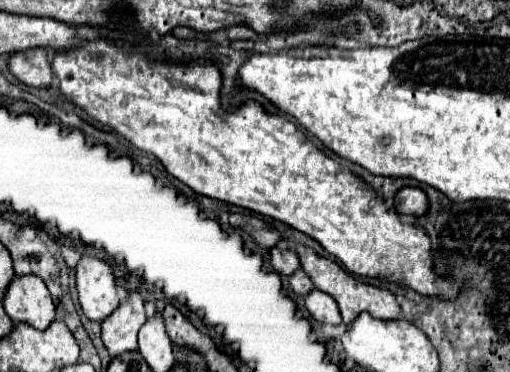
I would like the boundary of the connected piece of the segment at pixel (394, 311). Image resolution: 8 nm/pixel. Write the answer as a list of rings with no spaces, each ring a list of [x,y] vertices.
[[[299,246],[297,248],[297,254],[301,258],[301,268],[307,272],[307,276],[313,280],[315,288],[321,290],[321,292],[327,292],[329,296],[335,298],[335,302],[339,304],[339,310],[341,310],[341,316],[343,316],[343,324],[351,324],[361,312],[367,312],[371,314],[373,318],[377,320],[397,320],[401,316],[401,308],[395,300],[395,296],[389,292],[389,290],[383,290],[383,288],[375,288],[371,284],[363,284],[359,282],[351,272],[343,270],[337,262],[329,260],[329,258],[319,258],[311,248],[307,246]]]

